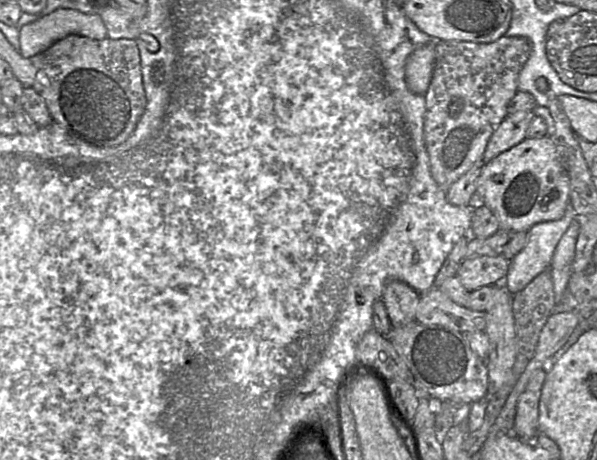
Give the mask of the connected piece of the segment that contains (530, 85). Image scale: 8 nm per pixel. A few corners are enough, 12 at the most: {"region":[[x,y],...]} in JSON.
{"region":[[546,42],[532,46],[518,76],[518,91],[531,93],[537,106],[549,99],[536,87],[543,75]]}

